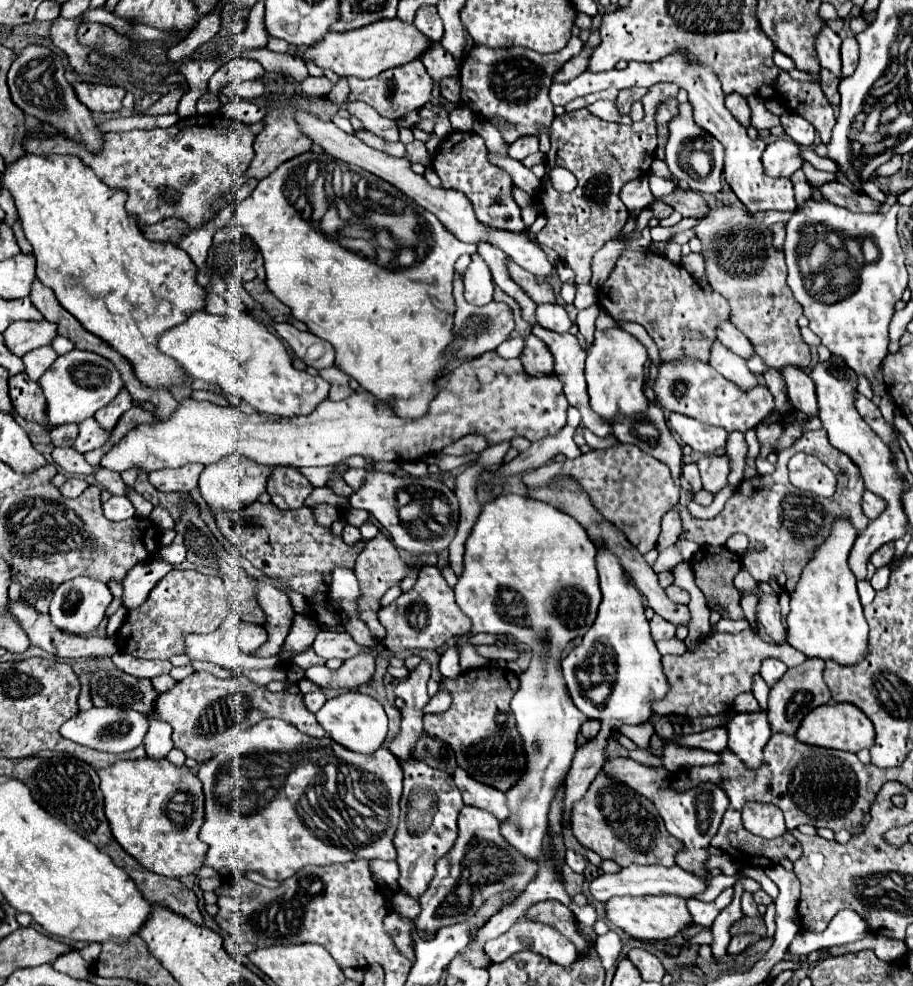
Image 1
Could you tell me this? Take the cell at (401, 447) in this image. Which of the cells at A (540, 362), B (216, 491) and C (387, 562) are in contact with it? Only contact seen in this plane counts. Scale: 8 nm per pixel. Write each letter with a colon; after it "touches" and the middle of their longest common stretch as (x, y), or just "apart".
A: touches (528, 373)
B: touches (241, 455)
C: apart

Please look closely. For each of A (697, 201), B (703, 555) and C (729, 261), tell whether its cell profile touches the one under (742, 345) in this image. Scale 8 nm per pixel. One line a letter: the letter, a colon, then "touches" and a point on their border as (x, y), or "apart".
A: apart
B: apart
C: touches (744, 335)

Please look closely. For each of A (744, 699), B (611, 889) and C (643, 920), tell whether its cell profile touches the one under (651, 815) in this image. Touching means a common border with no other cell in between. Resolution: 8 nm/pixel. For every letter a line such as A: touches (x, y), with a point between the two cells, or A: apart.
A: apart
B: touches (650, 864)
C: apart

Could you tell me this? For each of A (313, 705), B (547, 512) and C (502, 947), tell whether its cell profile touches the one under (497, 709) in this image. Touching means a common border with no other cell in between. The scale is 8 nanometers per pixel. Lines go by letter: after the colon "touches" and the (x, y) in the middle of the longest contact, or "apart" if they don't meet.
A: apart
B: touches (523, 749)
C: apart

